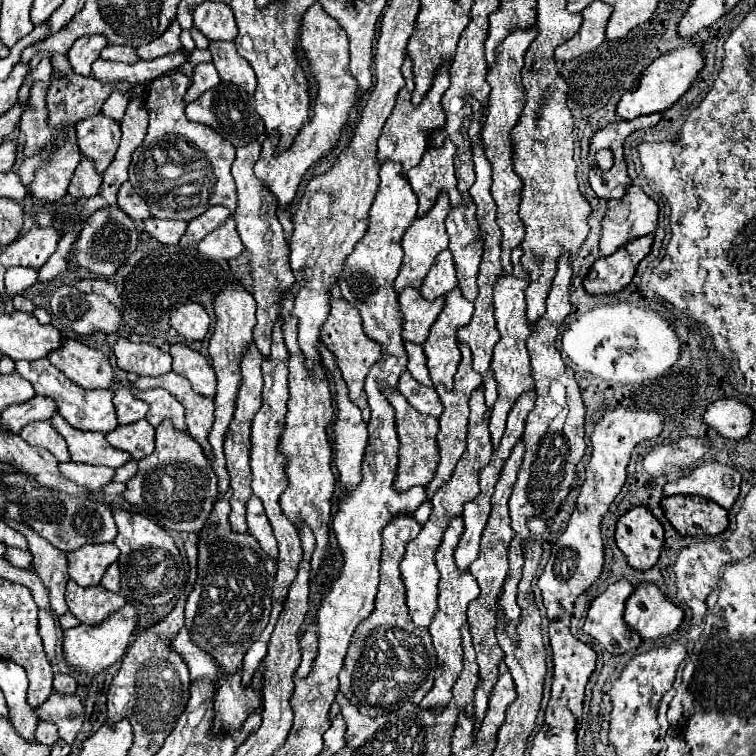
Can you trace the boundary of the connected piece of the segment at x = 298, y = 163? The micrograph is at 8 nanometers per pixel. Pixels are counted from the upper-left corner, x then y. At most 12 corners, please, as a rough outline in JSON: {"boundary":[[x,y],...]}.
{"boundary":[[317,2],[299,44],[319,84],[313,118],[255,176],[287,208],[305,170],[337,144],[359,84],[349,40]]}

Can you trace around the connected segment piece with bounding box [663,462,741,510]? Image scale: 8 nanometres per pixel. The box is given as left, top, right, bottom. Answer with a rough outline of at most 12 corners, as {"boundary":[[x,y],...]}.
{"boundary":[[719,462],[663,486],[665,496],[701,496],[729,510],[741,474]]}

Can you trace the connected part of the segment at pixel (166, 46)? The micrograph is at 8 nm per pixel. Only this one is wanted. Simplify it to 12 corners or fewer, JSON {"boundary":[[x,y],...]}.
{"boundary":[[173,20],[159,38],[137,48],[153,60],[181,48],[181,28]]}

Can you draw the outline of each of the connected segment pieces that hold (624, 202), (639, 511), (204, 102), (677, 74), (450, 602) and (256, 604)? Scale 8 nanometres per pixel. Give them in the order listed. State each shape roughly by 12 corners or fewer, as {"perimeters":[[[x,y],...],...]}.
{"perimeters":[[[629,186],[609,200],[601,222],[601,258],[653,234],[657,204]],[[647,508],[619,518],[615,542],[645,572],[663,550],[663,526]],[[221,82],[185,114],[233,146],[263,136],[253,98]],[[699,44],[659,56],[621,96],[633,120],[671,108],[703,68]],[[453,518],[435,554],[439,612],[429,634],[435,682],[423,710],[441,712],[463,664],[461,628],[479,596],[453,550],[463,520]],[[215,504],[185,604],[229,674],[265,630],[277,562]]]}

